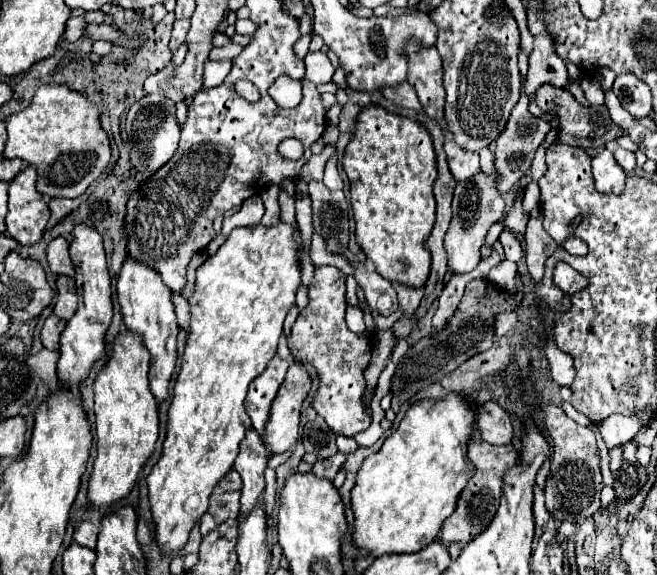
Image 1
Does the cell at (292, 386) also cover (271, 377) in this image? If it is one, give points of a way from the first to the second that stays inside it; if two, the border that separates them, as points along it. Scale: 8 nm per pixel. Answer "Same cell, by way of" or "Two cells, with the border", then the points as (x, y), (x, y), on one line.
Two cells, with the border (261, 436), (266, 429), (271, 403), (275, 400), (279, 387), (285, 380), (285, 375), (291, 361)

